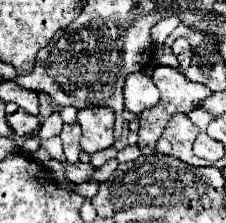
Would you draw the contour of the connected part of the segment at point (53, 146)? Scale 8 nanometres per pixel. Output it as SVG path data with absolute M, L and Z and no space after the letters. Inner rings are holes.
M33 135L32 138L39 140L40 147L44 148L52 159L56 159L60 162L67 161L63 153L62 142L59 136L47 140L40 138L39 135Z

